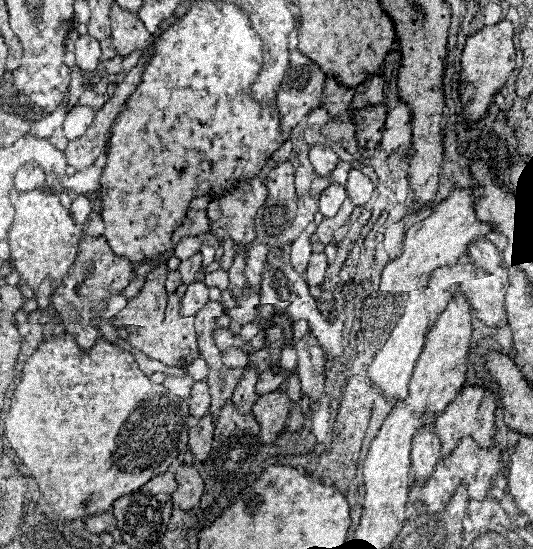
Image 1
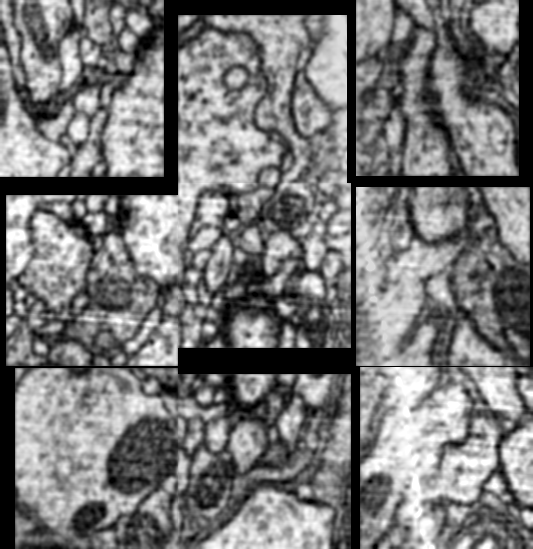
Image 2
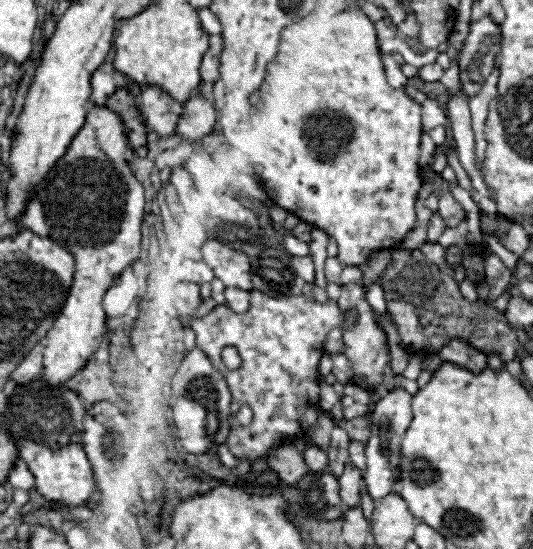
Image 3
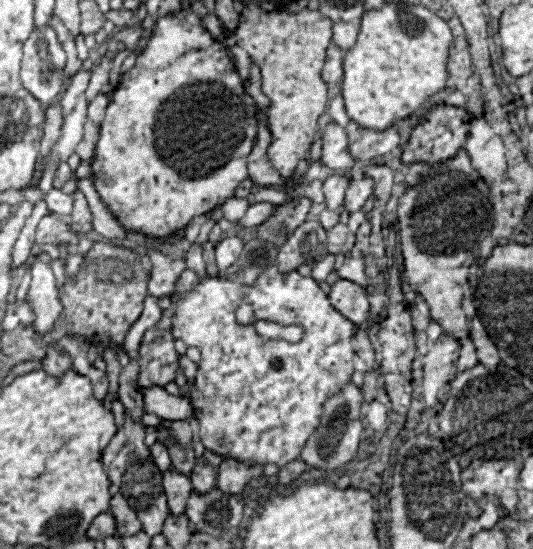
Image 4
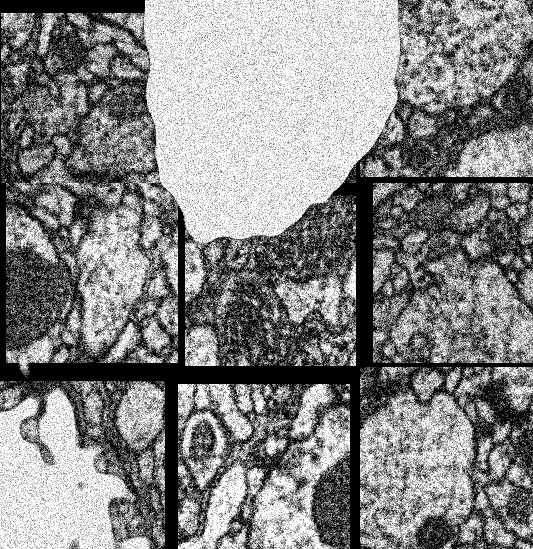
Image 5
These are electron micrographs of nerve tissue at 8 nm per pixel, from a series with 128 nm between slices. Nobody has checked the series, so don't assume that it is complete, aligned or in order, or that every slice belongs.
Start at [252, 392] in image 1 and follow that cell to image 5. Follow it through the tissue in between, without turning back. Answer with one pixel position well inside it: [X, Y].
[393, 131]

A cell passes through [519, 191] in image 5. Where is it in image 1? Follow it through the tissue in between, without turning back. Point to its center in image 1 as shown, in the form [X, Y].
[324, 159]

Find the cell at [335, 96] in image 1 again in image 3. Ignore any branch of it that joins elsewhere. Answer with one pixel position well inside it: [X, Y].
[197, 118]

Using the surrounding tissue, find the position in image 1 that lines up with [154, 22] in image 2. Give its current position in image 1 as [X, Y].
[151, 20]

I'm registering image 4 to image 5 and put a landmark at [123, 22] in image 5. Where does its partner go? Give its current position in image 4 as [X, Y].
[133, 201]

